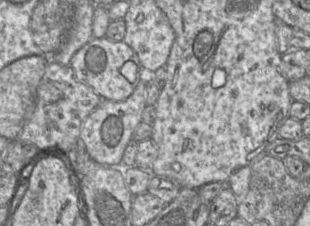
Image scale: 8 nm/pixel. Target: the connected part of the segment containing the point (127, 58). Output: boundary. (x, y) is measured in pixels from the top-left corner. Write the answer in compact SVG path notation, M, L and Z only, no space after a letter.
M107 37L92 38L72 56L70 66L75 78L91 87L101 99L118 102L126 100L139 81L151 75L142 68L136 52L129 45Z

